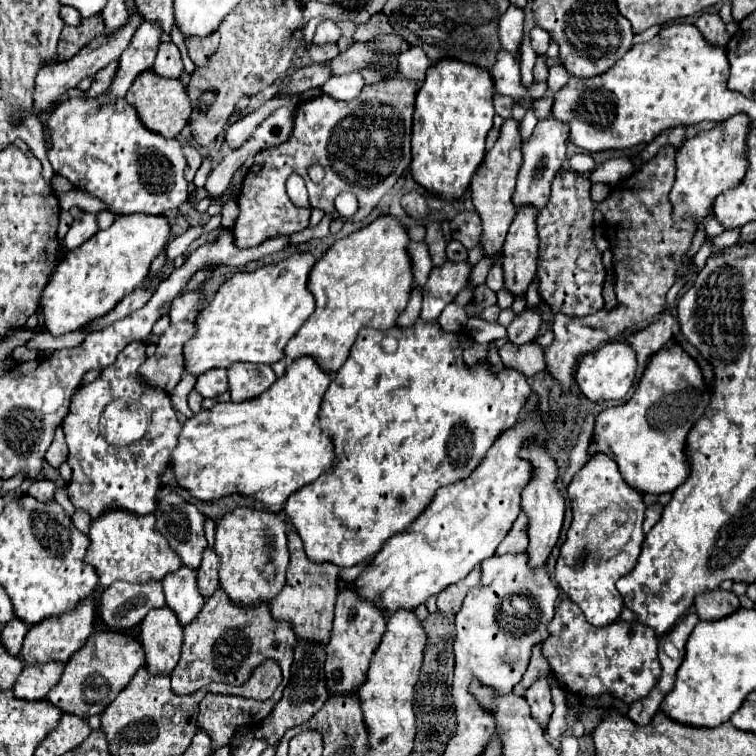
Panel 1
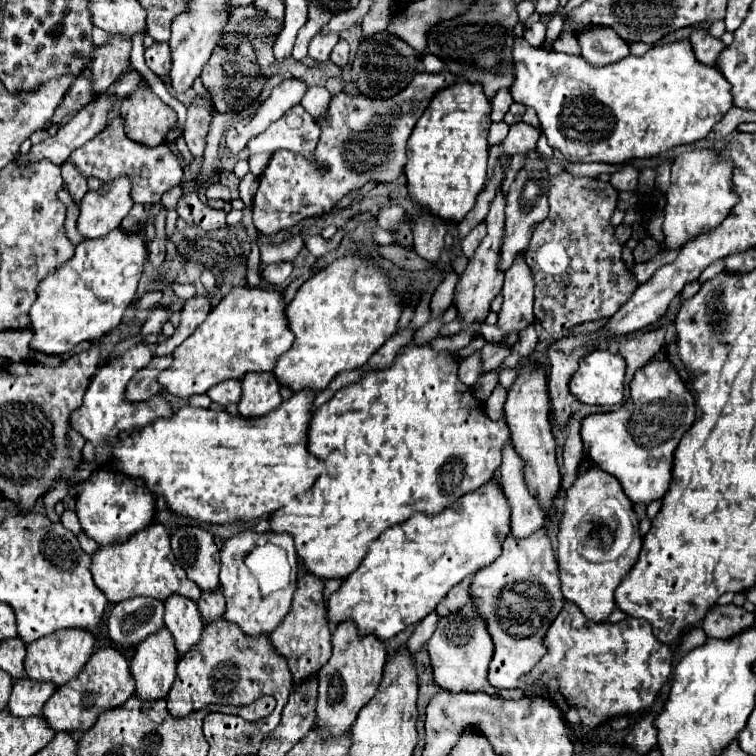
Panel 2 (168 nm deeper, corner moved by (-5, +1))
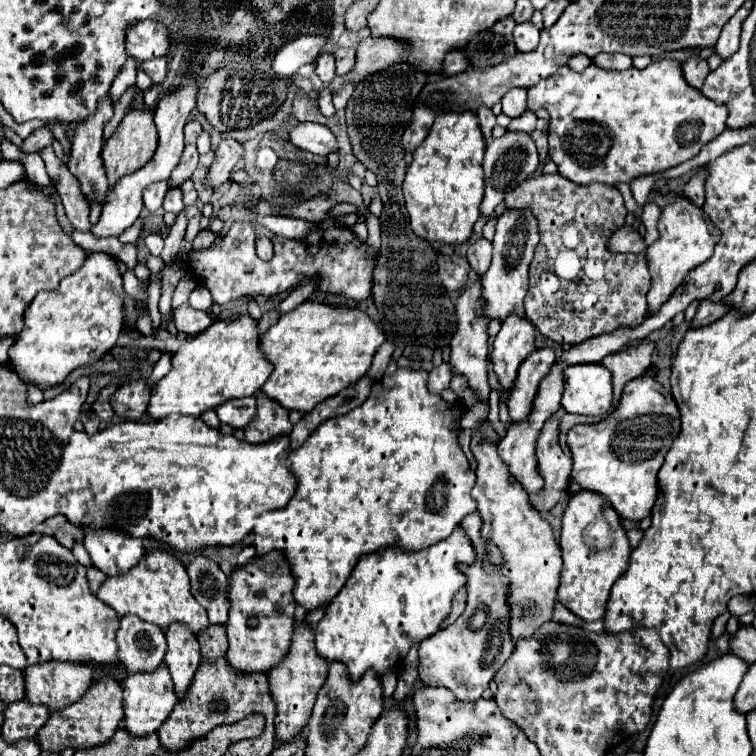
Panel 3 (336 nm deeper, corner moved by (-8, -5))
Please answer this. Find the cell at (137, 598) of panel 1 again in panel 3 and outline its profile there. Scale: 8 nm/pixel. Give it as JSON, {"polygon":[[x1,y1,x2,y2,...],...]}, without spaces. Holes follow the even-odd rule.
{"polygon":[[137,616,121,618,121,628,117,632,119,662,129,674,153,672,163,662,167,642,161,628,155,624,145,624]]}

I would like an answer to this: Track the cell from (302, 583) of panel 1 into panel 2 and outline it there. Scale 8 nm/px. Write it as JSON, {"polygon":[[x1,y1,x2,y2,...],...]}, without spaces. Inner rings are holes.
{"polygon":[[312,574,298,578,298,588,292,600,292,608,280,626,270,634,274,648,286,656,288,666,292,666,294,682,300,682,304,676,316,674,332,654,332,628,328,620,328,606,324,602,324,580]]}

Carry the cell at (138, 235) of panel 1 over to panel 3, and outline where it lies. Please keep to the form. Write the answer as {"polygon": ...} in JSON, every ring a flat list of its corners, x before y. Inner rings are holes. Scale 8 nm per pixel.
{"polygon":[[93,252,87,256,85,264,61,280,57,292,41,292,27,306,23,314,25,328,15,338,15,344,9,348,9,364,23,384,33,384,41,390,59,386,65,378,79,366,93,366,105,352,113,348,121,330,123,330,123,278,117,272,117,262,105,252]]}

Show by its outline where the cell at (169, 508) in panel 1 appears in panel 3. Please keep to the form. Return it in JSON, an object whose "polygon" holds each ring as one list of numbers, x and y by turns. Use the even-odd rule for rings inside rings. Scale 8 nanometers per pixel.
{"polygon":[[197,554,187,566,191,578,191,592,195,600,207,610,209,622,225,626,229,616,229,580,223,570,203,554]]}

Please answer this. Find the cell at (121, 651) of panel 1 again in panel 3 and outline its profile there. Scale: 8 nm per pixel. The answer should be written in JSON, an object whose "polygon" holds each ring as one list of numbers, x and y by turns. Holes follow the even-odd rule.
{"polygon":[[113,678,99,680,89,688,89,692,85,692,85,696,79,702,71,704,69,708,51,712,49,720,37,734,41,750,49,752,61,752,63,748,85,750,85,748,95,748,99,744,107,744,113,738,113,734,121,728,123,720,121,698,123,698,123,688]]}

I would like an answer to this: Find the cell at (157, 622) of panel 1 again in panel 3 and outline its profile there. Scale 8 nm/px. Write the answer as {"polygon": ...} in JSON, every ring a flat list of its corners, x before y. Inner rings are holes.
{"polygon":[[163,664,157,672,149,672,149,674,141,674,141,676,129,676,123,684,123,712,125,712,123,728,133,738,149,736,149,734,159,730,159,726,167,720,167,716,171,714,175,704,177,704,177,696,173,692,173,682,169,680,169,670]]}

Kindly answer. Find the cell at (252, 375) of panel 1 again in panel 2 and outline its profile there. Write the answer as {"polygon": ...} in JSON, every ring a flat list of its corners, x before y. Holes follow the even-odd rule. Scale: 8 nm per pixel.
{"polygon":[[250,372,242,378,242,398,238,402,238,412,246,418,262,416,274,410,282,396,278,392,278,380,272,372]]}

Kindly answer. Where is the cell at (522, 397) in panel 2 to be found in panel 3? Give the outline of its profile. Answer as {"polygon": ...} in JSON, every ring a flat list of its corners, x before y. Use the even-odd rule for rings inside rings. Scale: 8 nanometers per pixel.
{"polygon":[[541,348,529,354,517,374,513,392,509,394,509,416,513,422,525,418,529,414,529,408,533,406,533,396,539,388,541,378,549,372,549,368,555,364,555,352,551,348]]}

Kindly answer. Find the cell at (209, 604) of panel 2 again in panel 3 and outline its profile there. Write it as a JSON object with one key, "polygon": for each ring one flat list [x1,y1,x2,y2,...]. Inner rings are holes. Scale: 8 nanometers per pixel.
{"polygon":[[209,626,205,632,201,632,197,640,201,658,207,662,215,662,217,658,227,654,227,634,223,626]]}

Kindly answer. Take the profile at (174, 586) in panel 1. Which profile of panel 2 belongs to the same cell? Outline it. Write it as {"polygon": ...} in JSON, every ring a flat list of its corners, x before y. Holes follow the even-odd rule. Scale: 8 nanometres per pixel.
{"polygon":[[172,594,170,598,166,598,164,604,166,604,164,614,166,628,172,632,176,640,176,650,182,656,190,646,198,642,204,628,202,616,198,614,198,604,180,594]]}

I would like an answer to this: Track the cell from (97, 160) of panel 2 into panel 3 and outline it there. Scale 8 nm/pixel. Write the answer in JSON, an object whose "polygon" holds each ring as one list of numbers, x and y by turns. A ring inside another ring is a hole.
{"polygon":[[167,182,152,183,149,188,145,188,142,199,143,204,149,212,155,212,157,208,161,208,161,202,167,194]]}

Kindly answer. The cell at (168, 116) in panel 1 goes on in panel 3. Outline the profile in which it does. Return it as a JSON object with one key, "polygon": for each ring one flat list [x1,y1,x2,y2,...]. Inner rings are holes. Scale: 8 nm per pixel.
{"polygon":[[129,110,113,136,105,142,101,158,103,158,103,168,109,180,109,188,113,188,123,176,133,174,141,166,147,164,147,160,153,156,157,150,157,128,153,128,153,112,149,110]]}

